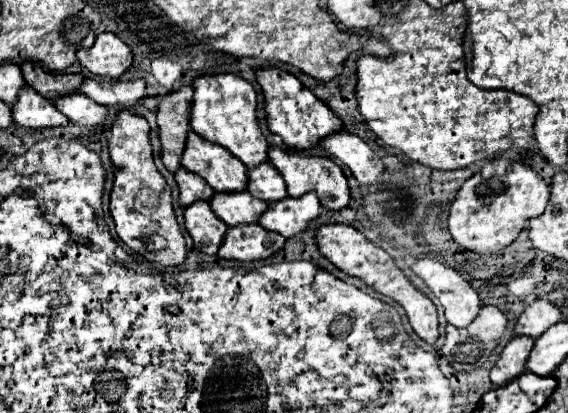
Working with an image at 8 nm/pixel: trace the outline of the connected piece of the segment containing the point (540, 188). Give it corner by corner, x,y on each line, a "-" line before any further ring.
496,160
490,168
472,174
450,204
448,230
452,238
464,248
478,254
492,254
504,250
516,240
524,222
540,216
550,200
550,188
538,172
524,162

